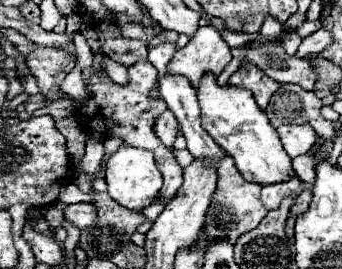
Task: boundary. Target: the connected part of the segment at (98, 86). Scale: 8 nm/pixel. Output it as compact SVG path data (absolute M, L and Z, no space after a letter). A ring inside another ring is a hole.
M141 57L139 61L135 61L133 65L127 67L127 75L129 75L127 85L119 85L119 83L111 81L105 73L91 73L89 77L83 75L87 95L81 101L79 117L89 133L97 133L99 137L119 137L123 141L123 145L127 145L127 147L143 147L143 149L153 151L157 169L161 171L163 181L165 181L161 197L171 199L183 185L183 167L177 163L173 151L169 147L165 147L153 131L155 119L167 109L163 99L151 97L151 91L157 85L157 69L149 63L149 59Z

